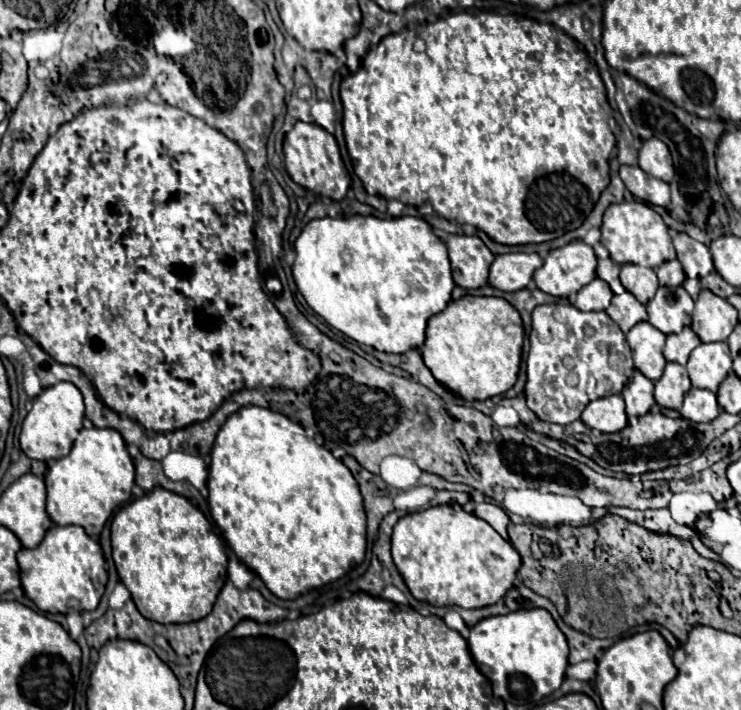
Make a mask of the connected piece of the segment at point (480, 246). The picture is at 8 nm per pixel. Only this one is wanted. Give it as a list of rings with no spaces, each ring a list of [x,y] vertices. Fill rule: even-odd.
[[[450,235],[446,241],[454,283],[464,289],[478,289],[488,285],[488,269],[494,255],[480,237]]]

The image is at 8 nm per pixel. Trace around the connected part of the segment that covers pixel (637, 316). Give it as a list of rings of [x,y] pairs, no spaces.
[[[622,293],[622,295],[614,295],[610,307],[606,309],[606,313],[618,323],[618,327],[628,333],[636,323],[646,321],[646,307],[632,295],[632,293]]]

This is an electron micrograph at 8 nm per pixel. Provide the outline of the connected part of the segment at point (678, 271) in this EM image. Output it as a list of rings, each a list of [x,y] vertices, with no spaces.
[[[678,259],[666,261],[660,267],[656,267],[656,275],[660,279],[660,285],[664,285],[664,287],[678,287],[686,277]]]

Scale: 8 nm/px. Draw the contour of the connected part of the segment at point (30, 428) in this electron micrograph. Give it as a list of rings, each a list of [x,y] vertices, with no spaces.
[[[60,381],[52,387],[46,387],[36,399],[30,413],[24,419],[20,433],[20,447],[30,459],[38,461],[56,461],[70,453],[74,439],[84,423],[84,399],[80,389],[74,383]]]

